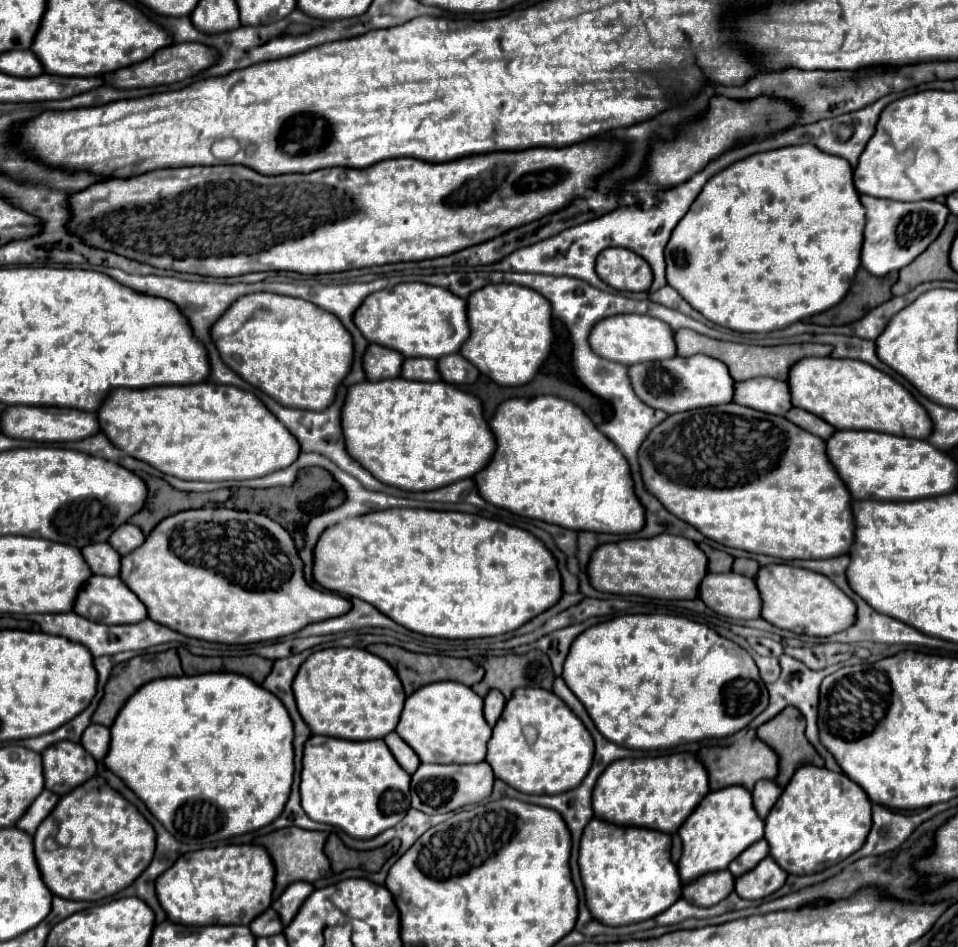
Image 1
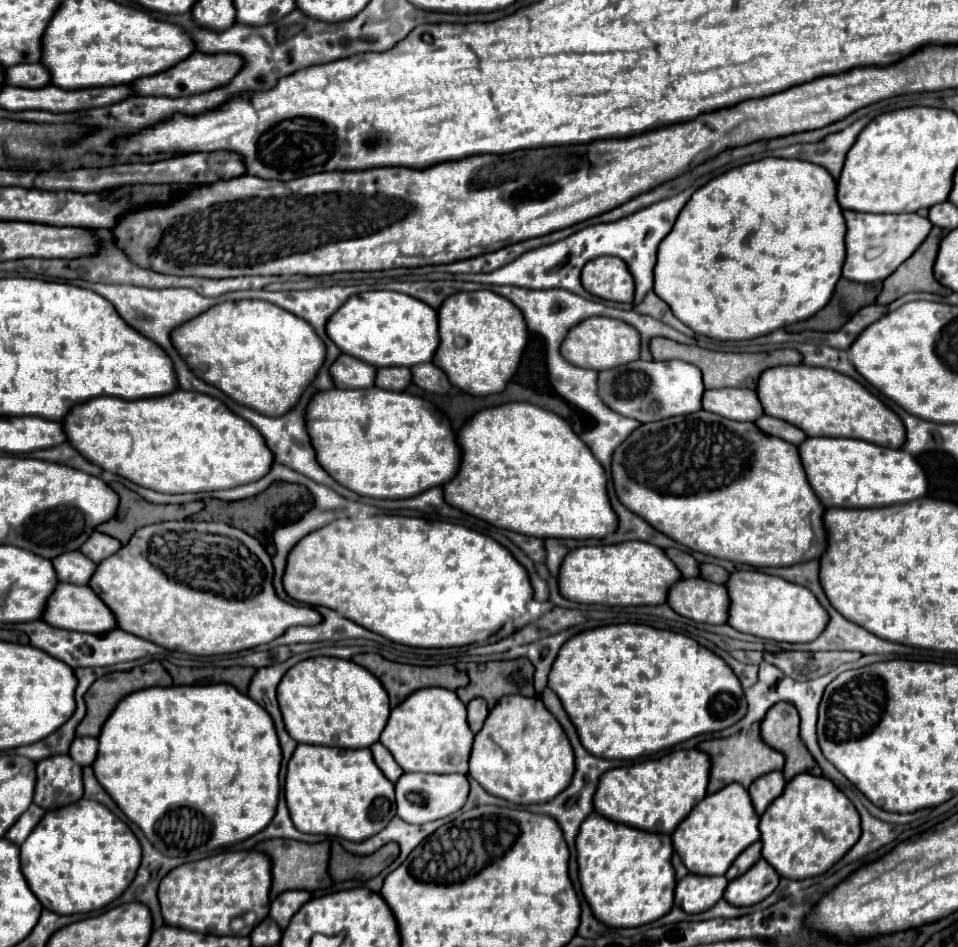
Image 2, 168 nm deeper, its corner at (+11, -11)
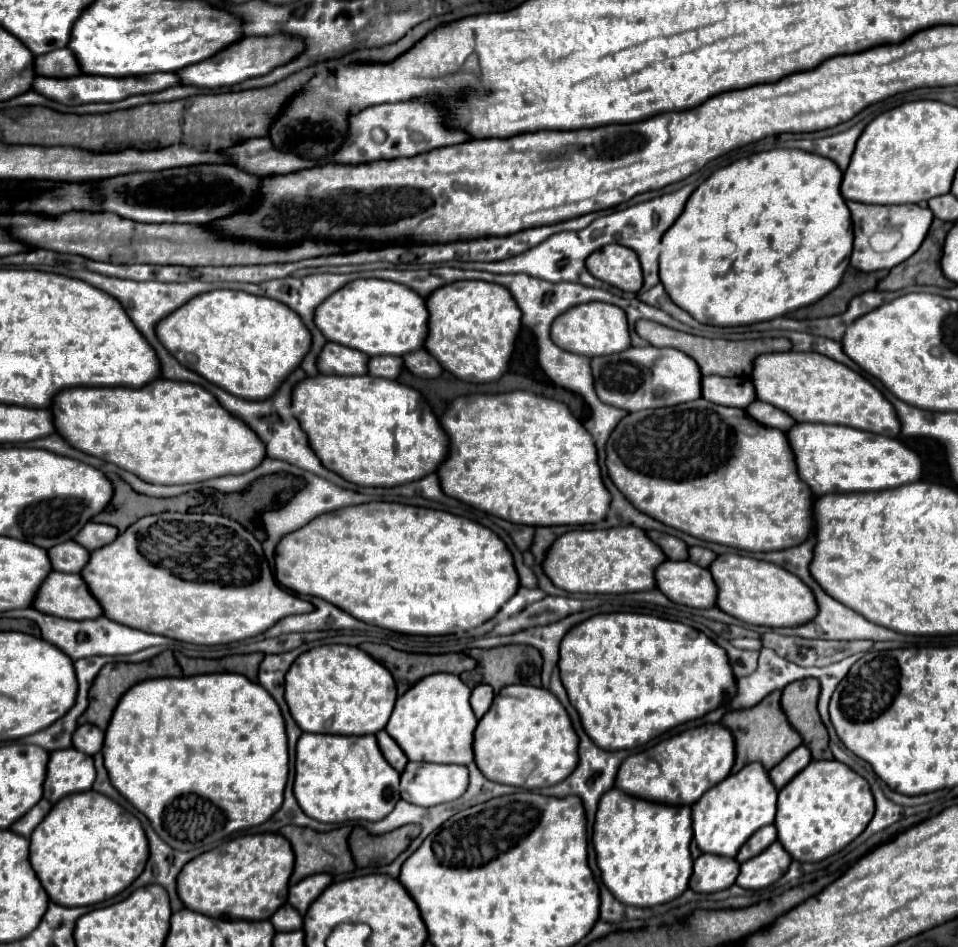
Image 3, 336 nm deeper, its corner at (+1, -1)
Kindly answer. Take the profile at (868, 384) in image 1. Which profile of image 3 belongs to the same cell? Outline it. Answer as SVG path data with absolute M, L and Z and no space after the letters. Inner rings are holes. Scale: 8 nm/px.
M776 352L754 360L752 382L762 402L788 412L796 422L842 424L898 438L902 426L894 406L862 374L814 352Z

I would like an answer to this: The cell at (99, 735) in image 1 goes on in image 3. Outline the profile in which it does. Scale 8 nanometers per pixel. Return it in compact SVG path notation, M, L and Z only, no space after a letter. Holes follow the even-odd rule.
M92 724L80 726L74 732L74 738L72 738L72 746L76 750L82 750L88 756L94 756L96 752L100 752L102 744L104 744L104 732L98 726L92 726Z

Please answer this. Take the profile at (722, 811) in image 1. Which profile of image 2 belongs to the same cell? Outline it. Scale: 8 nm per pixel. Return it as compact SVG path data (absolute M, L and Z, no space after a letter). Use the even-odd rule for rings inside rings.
M728 784L728 788L708 794L700 800L692 812L676 826L672 834L674 850L680 854L688 872L704 876L722 876L736 860L736 856L760 838L760 816L756 814L748 790L740 784Z

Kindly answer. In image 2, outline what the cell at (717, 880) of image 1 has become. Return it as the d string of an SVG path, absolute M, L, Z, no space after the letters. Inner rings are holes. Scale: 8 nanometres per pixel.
M686 874L676 884L676 906L688 914L698 914L712 908L724 894L728 880L724 876Z

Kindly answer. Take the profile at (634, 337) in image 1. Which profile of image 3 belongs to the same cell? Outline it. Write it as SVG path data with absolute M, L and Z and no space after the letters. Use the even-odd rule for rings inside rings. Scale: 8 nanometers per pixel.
M590 302L590 304L582 304L582 306L578 304L572 310L564 312L552 324L552 340L562 350L582 354L588 358L618 354L618 352L628 350L632 346L628 318L626 318L624 310L614 306L614 304L602 304L602 302Z

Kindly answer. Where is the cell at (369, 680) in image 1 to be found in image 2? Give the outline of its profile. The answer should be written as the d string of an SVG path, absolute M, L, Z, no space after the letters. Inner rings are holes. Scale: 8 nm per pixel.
M308 658L292 666L278 688L278 704L288 734L296 742L368 748L378 742L390 716L388 694L380 680L366 668L342 658Z

